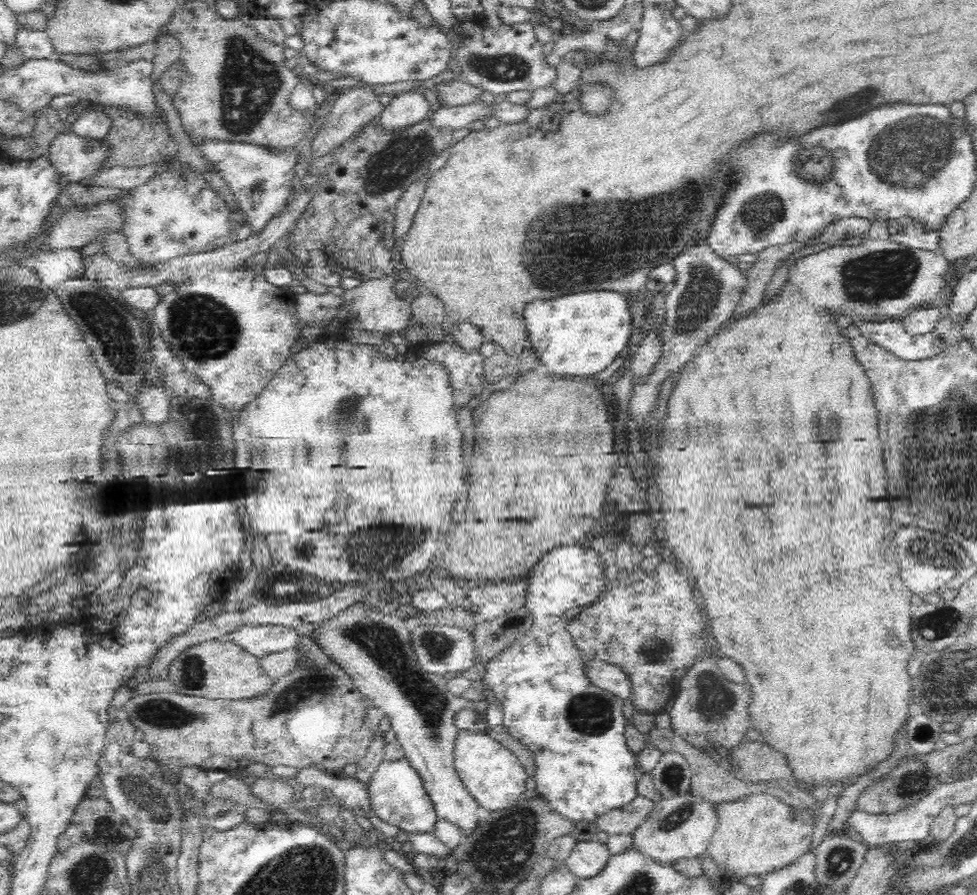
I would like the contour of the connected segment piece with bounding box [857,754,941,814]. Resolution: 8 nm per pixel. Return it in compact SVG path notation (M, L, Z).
M917 754L906 755L899 760L889 776L875 780L861 792L857 799L857 808L874 814L898 812L912 804L918 804L940 784L941 780L936 773L932 772L922 759L918 759Z

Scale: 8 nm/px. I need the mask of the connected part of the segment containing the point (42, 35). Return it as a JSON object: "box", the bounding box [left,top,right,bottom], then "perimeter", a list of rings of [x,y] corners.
{"box":[15,28,57,59],"perimeter":[[[19,28],[15,46],[22,50],[25,59],[57,59],[55,47],[45,30]]]}

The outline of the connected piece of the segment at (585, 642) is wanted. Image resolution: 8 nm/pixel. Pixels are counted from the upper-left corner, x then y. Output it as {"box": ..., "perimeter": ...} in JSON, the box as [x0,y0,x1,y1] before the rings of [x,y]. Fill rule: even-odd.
{"box":[566,558,706,715],"perimeter":[[[658,558],[651,568],[636,568],[620,582],[611,584],[596,602],[583,607],[566,625],[576,649],[582,655],[582,660],[602,660],[614,664],[629,676],[631,688],[629,698],[637,715],[660,714],[668,704],[674,672],[678,669],[688,669],[705,651],[706,645],[702,638],[705,624],[696,602],[694,585],[688,582],[688,578],[690,576],[679,564]]]}

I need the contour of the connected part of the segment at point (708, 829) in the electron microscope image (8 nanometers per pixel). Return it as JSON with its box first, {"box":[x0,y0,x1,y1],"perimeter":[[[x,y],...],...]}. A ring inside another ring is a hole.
{"box":[632,794,717,867],"perimeter":[[[691,794],[663,798],[657,802],[656,810],[632,832],[635,849],[659,863],[672,867],[678,860],[693,859],[706,854],[717,827],[713,806],[714,804]]]}

